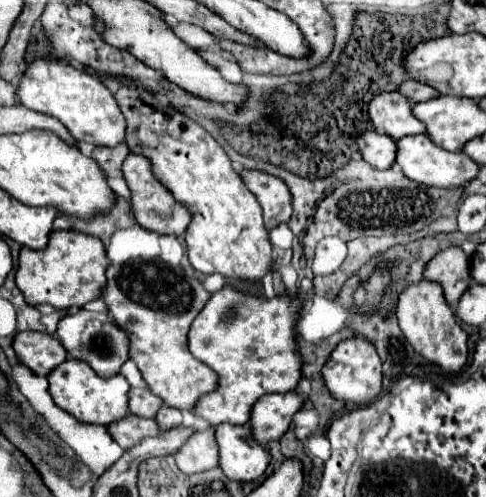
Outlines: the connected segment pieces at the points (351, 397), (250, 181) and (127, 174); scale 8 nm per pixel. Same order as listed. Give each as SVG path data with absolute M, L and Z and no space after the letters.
M360 337L342 341L332 351L326 365L322 367L322 375L324 375L324 383L330 391L330 395L334 399L350 401L356 405L364 405L364 403L372 401L382 389L382 361L380 361L374 345L370 345L366 339L360 339Z
M242 169L240 177L244 185L256 195L264 209L266 229L274 229L278 223L286 223L292 215L292 195L280 177L260 169Z
M130 153L122 165L122 171L124 171L124 179L128 183L128 189L132 193L132 211L136 215L136 221L144 229L150 229L156 233L174 233L174 235L182 235L188 229L188 225L192 221L190 209L186 209L178 201L174 201L174 195L156 179L148 157Z

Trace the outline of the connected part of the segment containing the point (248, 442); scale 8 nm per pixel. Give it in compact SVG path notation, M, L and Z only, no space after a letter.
M222 423L216 427L216 441L220 449L220 469L226 473L230 481L254 481L258 479L270 461L270 453L266 447L260 447L252 441L248 425L230 425Z

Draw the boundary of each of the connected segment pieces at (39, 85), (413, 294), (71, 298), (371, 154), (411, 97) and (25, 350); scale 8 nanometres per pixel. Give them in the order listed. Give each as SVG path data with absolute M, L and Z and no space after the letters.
M36 59L20 77L18 99L22 105L38 113L46 113L60 119L78 143L116 147L126 141L126 119L114 95L104 83L72 65Z
M422 281L418 285L410 285L400 295L396 317L398 317L400 329L406 337L406 341L414 347L414 351L418 355L422 355L430 363L438 365L446 373L456 373L464 367L464 363L468 359L468 345L466 345L468 335L456 323L454 311L450 305L446 305L440 285L434 285L432 281Z
M52 231L46 249L26 249L22 247L18 255L18 271L16 271L16 287L22 291L28 305L50 303L54 309L68 309L72 305L84 307L88 301L100 297L100 289L106 285L106 251L98 237L84 235L78 231Z
M366 131L356 139L362 159L374 169L388 169L396 157L396 143L376 131Z
M412 79L404 81L396 91L398 91L400 95L404 95L410 103L412 103L412 101L414 101L414 103L418 103L418 101L428 101L428 99L432 99L432 97L438 97L438 91L436 91L436 89L430 89L428 85L422 85L422 83L412 81Z
M20 331L14 335L12 347L18 361L36 375L48 375L56 365L66 361L66 349L62 349L62 343L54 335Z

